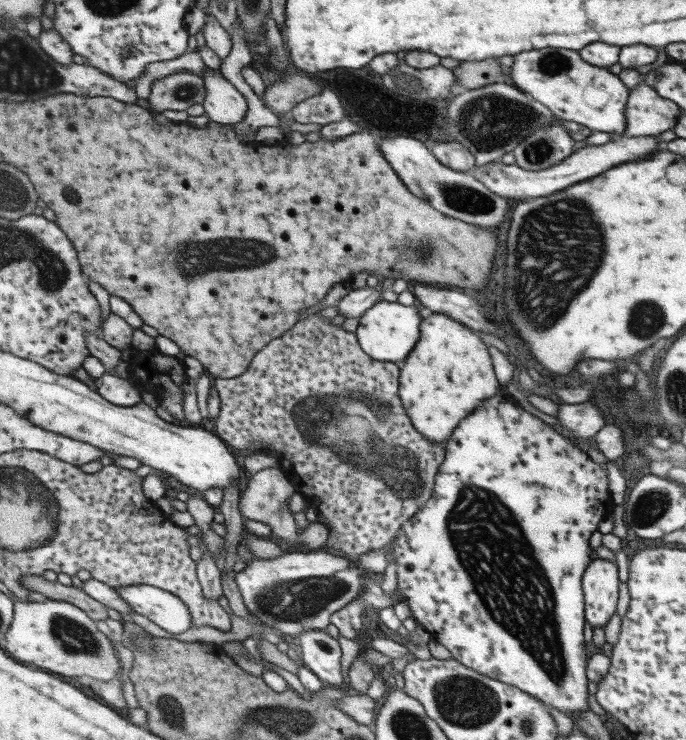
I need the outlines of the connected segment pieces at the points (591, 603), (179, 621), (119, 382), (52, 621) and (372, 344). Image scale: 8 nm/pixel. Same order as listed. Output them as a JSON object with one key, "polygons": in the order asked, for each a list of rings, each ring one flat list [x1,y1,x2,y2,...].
{"polygons":[[[595,559,587,576,583,576,583,590,587,592,587,624,591,628,601,628,607,624,615,612,618,599,619,579,614,562]],[[133,584,117,588,135,612,142,614,171,634,181,634,193,628,189,605,179,596,151,584]],[[109,372,102,375,101,385,97,391,116,406,130,408,142,404,142,392,135,388,129,378,123,379]],[[47,599,43,602,21,602,16,601,14,610,14,622,11,630,7,631,7,644,3,648,15,660,27,666,37,666,41,670,47,670,51,674,61,674,61,676,77,676,79,680,85,681,87,678,99,680,111,680,119,677,120,660,117,658,117,650,111,644,110,638,104,627,93,620,83,608,75,606,67,601]],[[384,302,376,305,373,309,365,312,365,315,359,318,358,342,369,356,374,357,375,360,381,362,397,362,403,364,407,356,415,351,419,340,422,338,422,319,419,310,415,306,403,306,399,302]]]}

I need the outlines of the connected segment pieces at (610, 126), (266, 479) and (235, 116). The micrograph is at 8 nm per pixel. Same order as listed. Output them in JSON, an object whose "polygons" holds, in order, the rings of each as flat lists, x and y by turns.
{"polygons":[[[547,48,539,52,523,52,513,58,513,80,523,92,541,100,559,118,585,126,589,131,607,132,615,136,625,130,625,102,630,89,607,69,591,64,578,51]],[[281,467,262,469,251,476,246,489,241,495,241,499,239,499,241,514,245,518,269,524,273,528,273,536,282,538,287,550,310,550,313,552,321,551,323,546,329,549,330,530,326,524,308,523,303,533,299,533,299,526,295,522,293,509,289,507,289,502,291,502,291,496,300,490,297,481,291,480]],[[208,67,203,76,207,87,204,106,210,121,219,124,239,124,249,112,249,103,242,91,226,80,221,69]]]}

